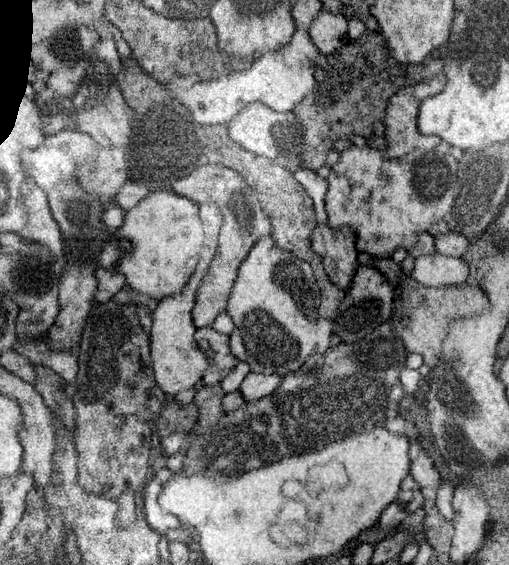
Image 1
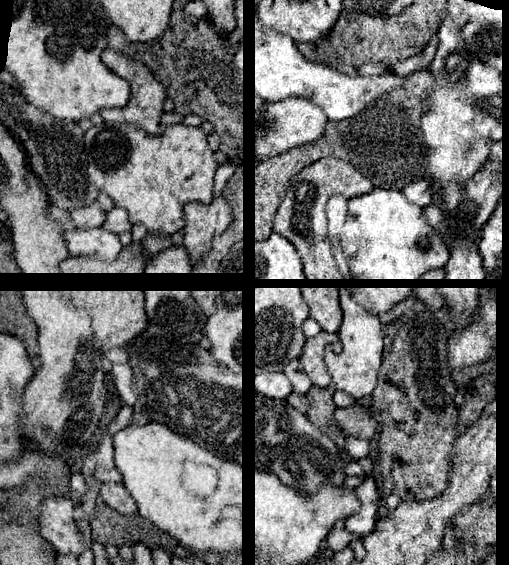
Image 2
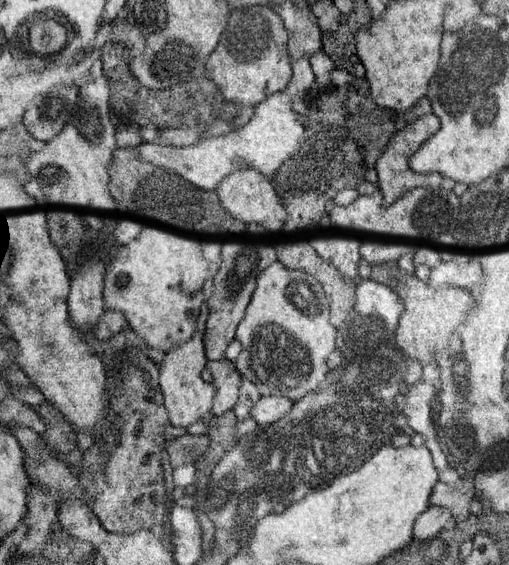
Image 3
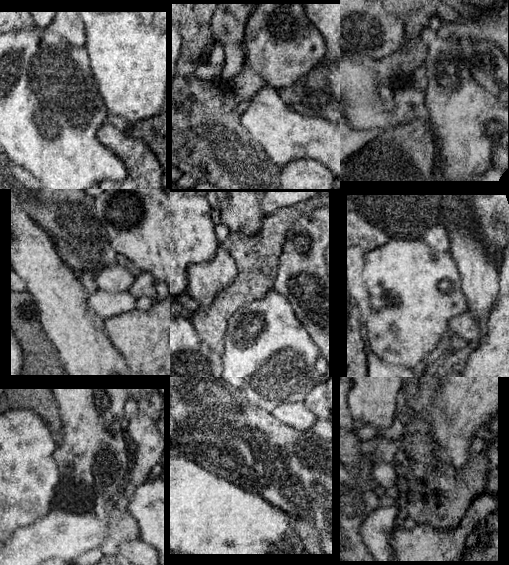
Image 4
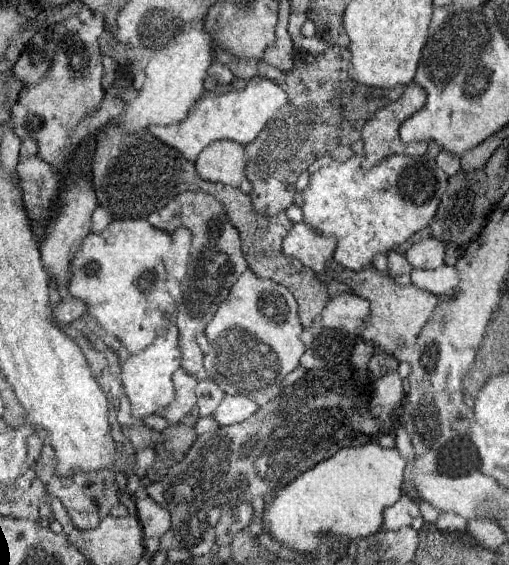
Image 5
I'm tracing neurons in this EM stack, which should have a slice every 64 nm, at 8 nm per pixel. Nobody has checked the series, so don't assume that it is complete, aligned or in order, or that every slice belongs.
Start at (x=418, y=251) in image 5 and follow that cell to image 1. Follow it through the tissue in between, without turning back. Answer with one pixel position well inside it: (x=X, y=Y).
(x=451, y=244)

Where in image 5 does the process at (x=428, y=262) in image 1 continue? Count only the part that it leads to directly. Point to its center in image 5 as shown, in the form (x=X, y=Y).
(x=447, y=278)

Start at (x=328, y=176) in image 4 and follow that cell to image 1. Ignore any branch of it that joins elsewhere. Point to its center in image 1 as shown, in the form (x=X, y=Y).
(x=257, y=130)

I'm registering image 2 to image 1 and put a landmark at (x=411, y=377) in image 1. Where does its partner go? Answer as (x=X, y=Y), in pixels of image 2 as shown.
(x=119, y=372)

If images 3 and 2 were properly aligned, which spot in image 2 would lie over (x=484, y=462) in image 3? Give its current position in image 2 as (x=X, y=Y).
(x=61, y=440)

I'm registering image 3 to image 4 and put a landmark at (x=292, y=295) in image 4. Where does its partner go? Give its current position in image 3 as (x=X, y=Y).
(x=256, y=272)

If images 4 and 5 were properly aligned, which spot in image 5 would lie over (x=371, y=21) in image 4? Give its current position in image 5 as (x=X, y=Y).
(x=152, y=12)

